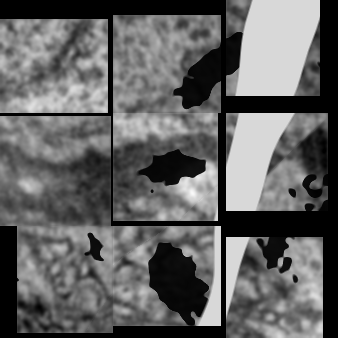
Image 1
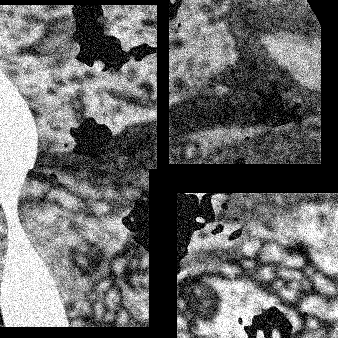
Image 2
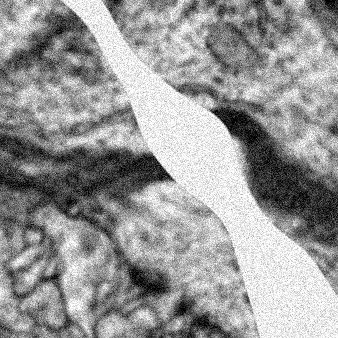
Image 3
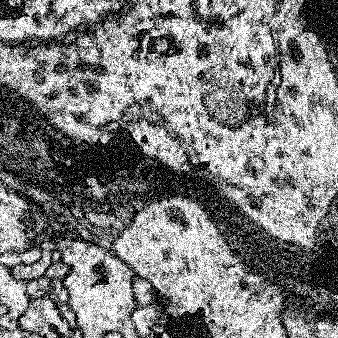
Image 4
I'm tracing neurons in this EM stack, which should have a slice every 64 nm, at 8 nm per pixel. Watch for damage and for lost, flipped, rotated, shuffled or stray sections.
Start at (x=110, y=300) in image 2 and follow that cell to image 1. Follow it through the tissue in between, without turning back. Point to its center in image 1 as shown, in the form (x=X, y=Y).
(x=63, y=284)

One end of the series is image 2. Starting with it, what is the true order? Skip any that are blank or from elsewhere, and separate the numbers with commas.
2, 4, 3, 1

